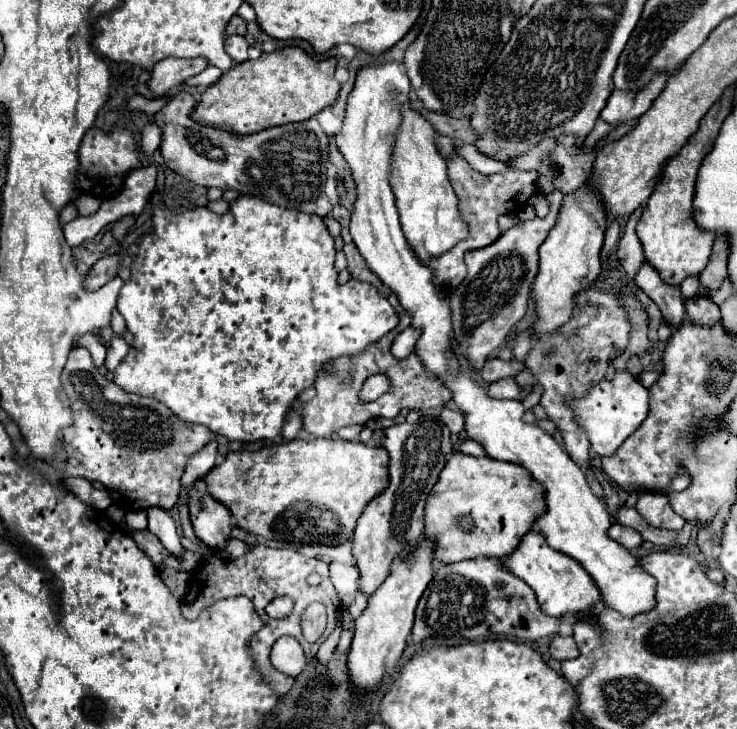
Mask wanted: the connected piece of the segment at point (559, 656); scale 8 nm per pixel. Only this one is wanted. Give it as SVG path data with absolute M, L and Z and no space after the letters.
M555 636L549 644L549 652L555 660L571 660L571 658L577 658L579 656L579 650L577 650L577 644L575 640L569 636L569 638L563 638L563 636Z

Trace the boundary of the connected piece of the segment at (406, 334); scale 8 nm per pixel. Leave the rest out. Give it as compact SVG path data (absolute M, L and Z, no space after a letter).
M413 326L405 328L405 330L395 338L391 352L393 352L397 358L407 358L407 356L413 352L419 336L421 336L421 330L417 330L417 328L413 328Z

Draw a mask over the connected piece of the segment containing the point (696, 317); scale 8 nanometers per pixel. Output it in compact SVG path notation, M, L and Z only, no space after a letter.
M703 294L687 298L685 310L687 310L687 316L697 324L713 324L715 320L721 318L719 306L709 296L703 296Z

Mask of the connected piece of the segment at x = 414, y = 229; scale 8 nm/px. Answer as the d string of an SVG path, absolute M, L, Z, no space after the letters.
M411 102L401 106L401 116L403 120L395 134L391 156L391 188L409 246L421 260L429 260L441 256L463 240L463 236L467 236L467 224L459 214L459 200L449 184L445 160L437 152L433 126L411 108Z

